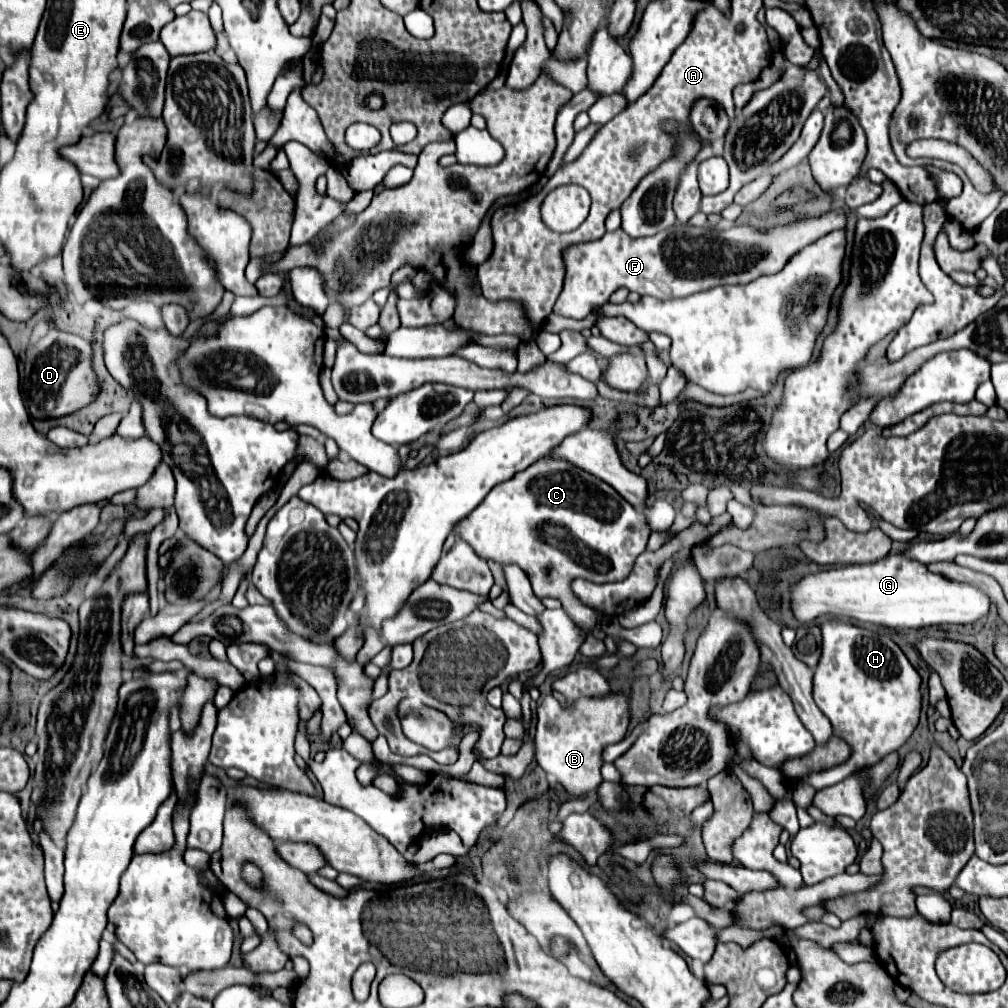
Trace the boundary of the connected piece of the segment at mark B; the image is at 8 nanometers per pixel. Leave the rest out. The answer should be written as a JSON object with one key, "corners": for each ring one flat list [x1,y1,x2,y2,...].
{"corners":[[610,693,608,697,600,699,580,699,574,705,574,711,564,711,554,695,546,695,538,705,538,725,534,739,530,743,524,743,514,757,498,755,494,759,484,759,480,763,488,771,520,779,528,763,536,759,546,773,556,777,556,781,564,787,564,791,570,797,584,797,602,783,600,777,602,749,610,743,622,741,626,729,628,729,628,703,624,695]]}

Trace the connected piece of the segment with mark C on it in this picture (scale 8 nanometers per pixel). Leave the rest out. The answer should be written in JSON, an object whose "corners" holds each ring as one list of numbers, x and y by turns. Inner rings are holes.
{"corners":[[544,457,526,471,516,473,516,477,496,485,474,513,460,521,458,535,468,541,482,559,494,559,502,565,518,565,528,575,536,597,556,597,562,601,562,607,566,607,574,605,570,581,576,577,592,583,620,581,628,577,634,559,646,549,650,529,644,517,624,501,616,489,566,461]]}

